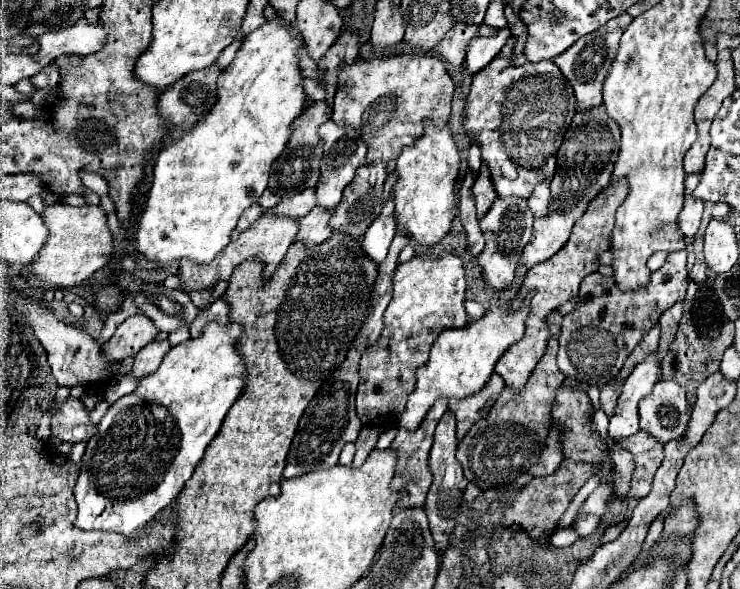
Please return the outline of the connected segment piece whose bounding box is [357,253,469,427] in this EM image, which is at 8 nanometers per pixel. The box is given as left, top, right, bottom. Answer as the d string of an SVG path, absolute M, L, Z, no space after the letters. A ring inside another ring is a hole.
M455 253L425 255L399 263L393 277L393 299L383 315L383 333L375 345L365 349L359 361L361 381L357 389L357 415L363 425L383 425L383 427L397 425L407 405L407 397L411 395L411 389L415 389L415 373L419 367L427 365L427 357L431 345L435 343L435 337L439 337L443 329L463 327L469 321L463 307L465 301L463 295L465 295L465 269L459 255Z

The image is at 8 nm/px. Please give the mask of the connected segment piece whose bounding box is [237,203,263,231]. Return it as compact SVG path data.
M255 203L255 205L251 205L245 213L243 213L243 217L239 219L239 223L237 223L237 231L245 231L255 219L259 219L261 217L261 213L263 213L263 209L261 209L261 205L259 203Z

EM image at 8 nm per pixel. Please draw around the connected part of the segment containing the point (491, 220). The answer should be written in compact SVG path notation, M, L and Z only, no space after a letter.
M497 197L493 201L491 209L487 211L487 215L479 221L479 225L487 237L487 243L485 243L483 253L477 257L477 261L483 267L485 281L489 285L493 285L493 289L501 291L513 281L513 273L519 263L519 257L521 257L525 245L531 241L533 213L527 207L527 199L523 199L523 197Z

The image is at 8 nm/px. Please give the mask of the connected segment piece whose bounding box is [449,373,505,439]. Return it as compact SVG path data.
M493 373L491 379L487 381L487 385L479 393L475 393L471 397L463 397L463 399L449 399L449 411L453 411L455 419L457 419L457 439L461 439L463 433L467 433L467 429L475 421L485 417L485 413L495 403L495 399L499 397L503 387L505 387L503 377Z

